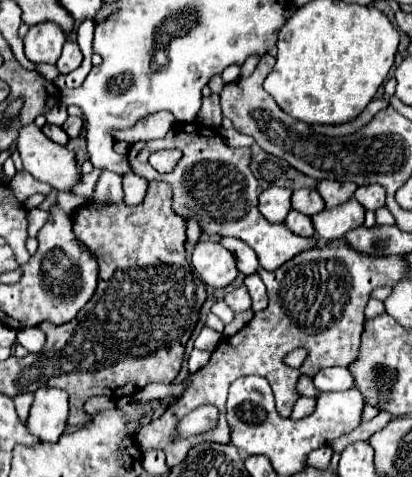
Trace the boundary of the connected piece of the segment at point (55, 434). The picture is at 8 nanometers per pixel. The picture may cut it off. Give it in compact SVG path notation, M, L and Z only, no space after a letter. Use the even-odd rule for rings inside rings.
M41 387L29 411L27 429L41 441L57 441L65 431L69 417L69 395L63 389Z

